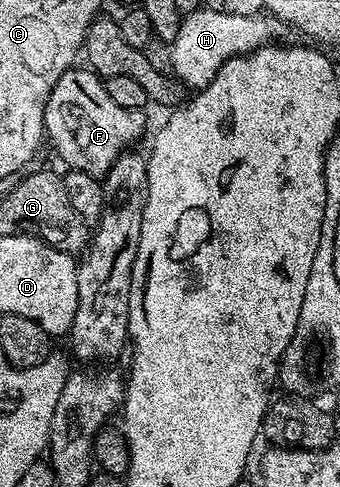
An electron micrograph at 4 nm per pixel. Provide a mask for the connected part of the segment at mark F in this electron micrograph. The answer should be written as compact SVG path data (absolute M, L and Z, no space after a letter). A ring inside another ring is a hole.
M73 67L54 83L47 103L44 104L44 127L46 130L47 144L52 144L52 149L65 161L68 169L86 171L86 175L103 178L110 171L112 164L122 154L133 148L132 145L144 133L144 109L127 109L118 107L114 99L106 92L104 81L92 72L91 68Z

